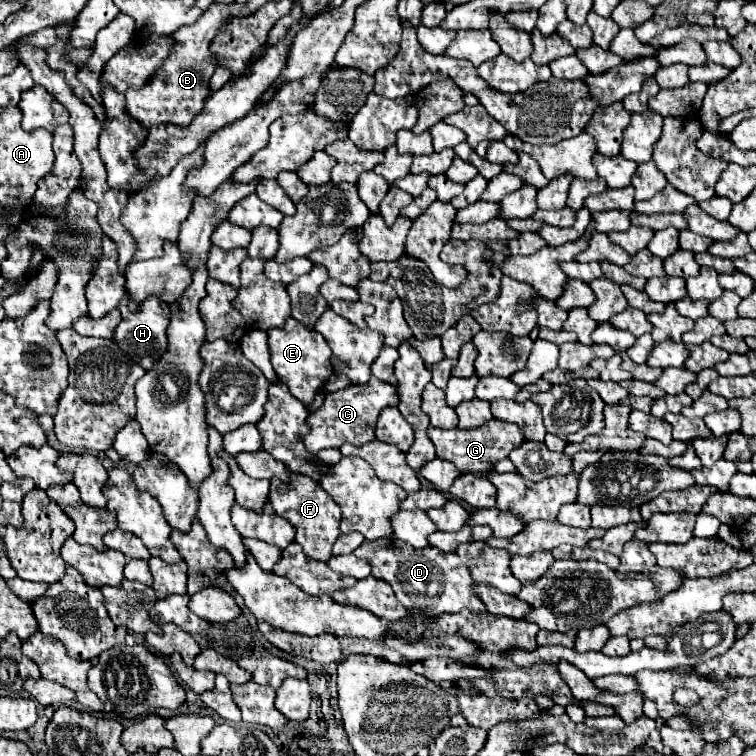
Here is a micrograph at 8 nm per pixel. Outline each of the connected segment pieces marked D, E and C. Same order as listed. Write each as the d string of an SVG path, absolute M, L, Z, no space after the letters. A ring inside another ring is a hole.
M394 537L364 541L354 553L370 561L372 575L390 583L398 601L416 617L438 617L442 613L458 613L462 609L470 609L474 613L486 611L486 605L472 591L468 567L460 561L460 557L456 557L456 553L442 553L436 547L414 549L412 545L396 541ZM444 555L448 555L448 563L444 561ZM446 565L450 569L450 577L444 577L448 575L448 571L442 571Z
M290 317L282 329L268 331L268 349L278 379L288 385L294 397L298 397L304 405L310 405L312 399L316 397L318 387L322 387L332 375L332 363L330 363L332 353L324 337L316 331L306 329L304 325L300 325L296 319Z
M370 377L364 385L348 385L336 393L326 395L322 407L308 417L310 433L304 435L304 445L310 453L318 453L328 447L340 447L342 443L352 443L356 447L374 439L374 429L378 415L384 407L396 407L398 395L390 383L384 383L376 377Z

